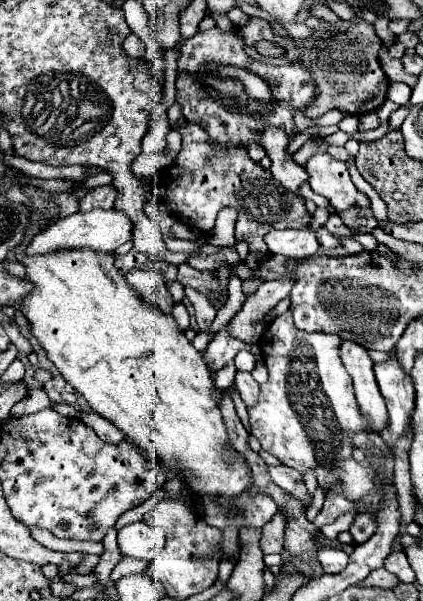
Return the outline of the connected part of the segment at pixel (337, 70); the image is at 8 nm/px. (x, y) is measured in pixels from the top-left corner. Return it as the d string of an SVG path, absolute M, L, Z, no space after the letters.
M253 17L245 27L239 29L245 35L245 47L251 51L251 45L261 39L271 39L279 43L285 51L287 61L293 59L305 59L309 67L313 67L313 81L317 83L317 99L313 105L309 105L307 115L311 119L321 117L329 109L341 109L349 115L355 115L359 111L375 111L385 99L387 99L387 75L383 73L377 51L381 49L383 41L377 37L373 25L369 25L365 19L355 17L351 21L343 21L339 27L333 23L325 23L323 27L317 27L313 37L305 41L305 45L293 45L291 39L283 39L273 33L271 25L265 19Z

